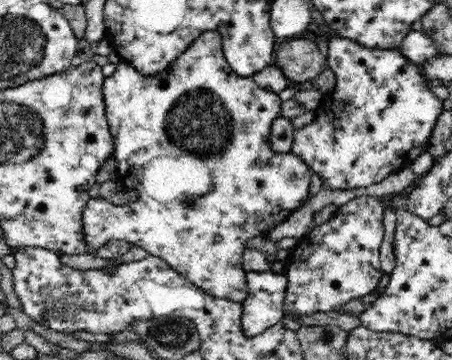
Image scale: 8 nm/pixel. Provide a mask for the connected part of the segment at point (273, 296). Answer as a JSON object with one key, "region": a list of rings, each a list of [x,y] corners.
{"region":[[[246,272],[248,293],[242,304],[242,333],[253,338],[285,316],[282,310],[287,278],[272,272]]]}

